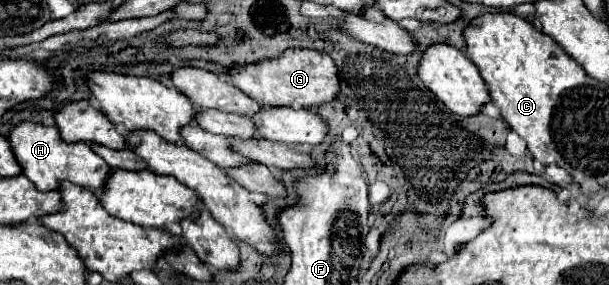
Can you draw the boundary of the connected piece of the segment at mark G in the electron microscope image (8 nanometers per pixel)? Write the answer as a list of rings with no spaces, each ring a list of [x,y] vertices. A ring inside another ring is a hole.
[[[285,49],[279,57],[263,59],[249,65],[235,63],[227,69],[223,77],[261,105],[299,103],[301,107],[311,107],[311,105],[317,107],[339,93],[337,67],[333,59],[329,55],[309,51],[309,49]]]

